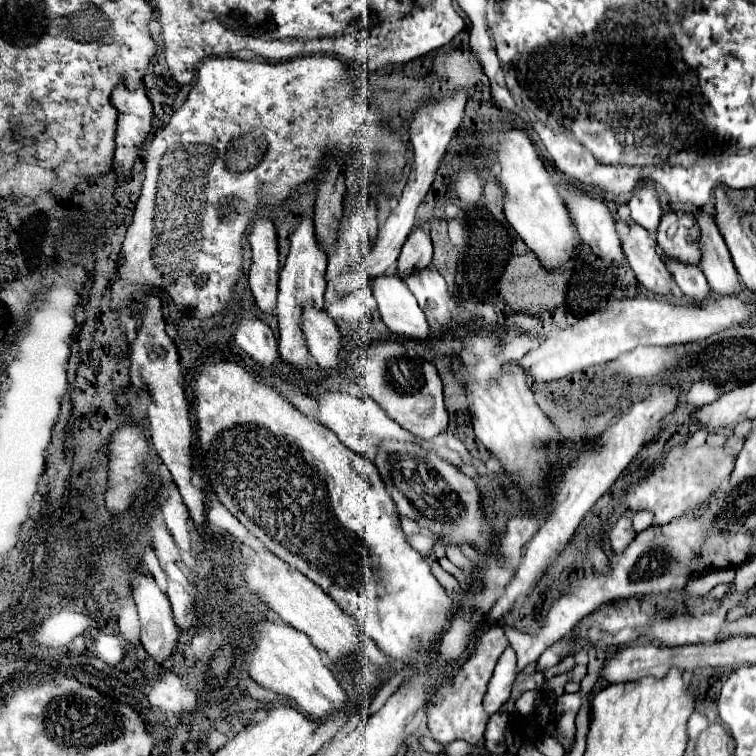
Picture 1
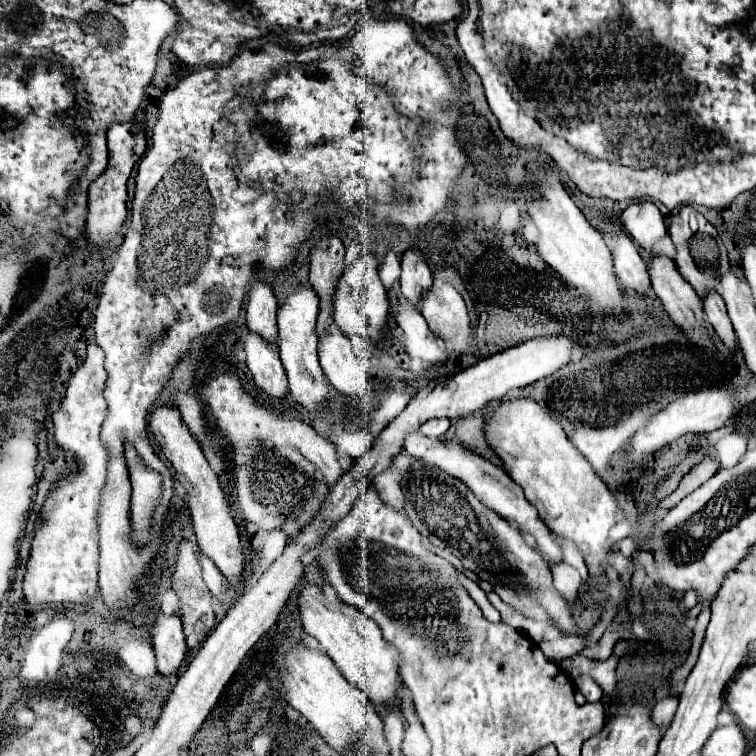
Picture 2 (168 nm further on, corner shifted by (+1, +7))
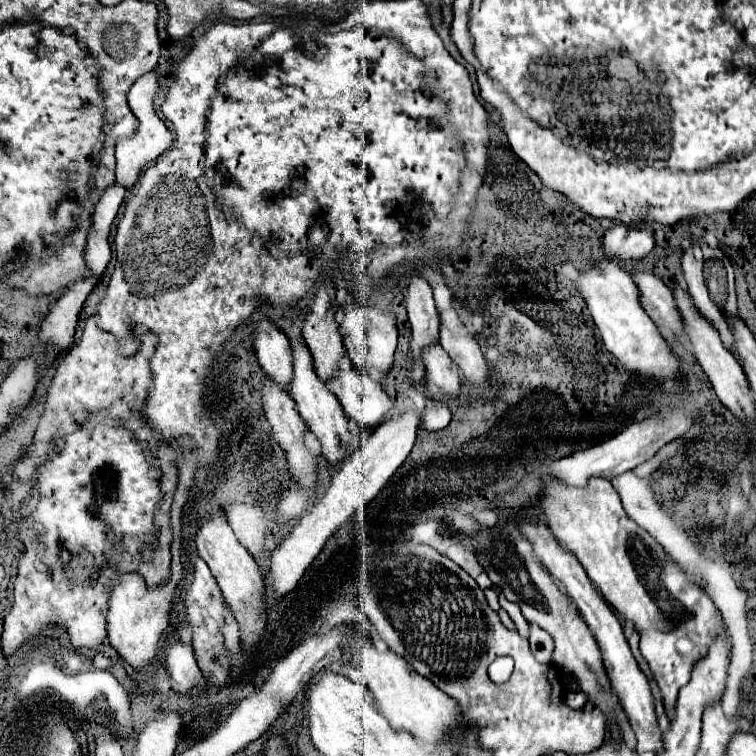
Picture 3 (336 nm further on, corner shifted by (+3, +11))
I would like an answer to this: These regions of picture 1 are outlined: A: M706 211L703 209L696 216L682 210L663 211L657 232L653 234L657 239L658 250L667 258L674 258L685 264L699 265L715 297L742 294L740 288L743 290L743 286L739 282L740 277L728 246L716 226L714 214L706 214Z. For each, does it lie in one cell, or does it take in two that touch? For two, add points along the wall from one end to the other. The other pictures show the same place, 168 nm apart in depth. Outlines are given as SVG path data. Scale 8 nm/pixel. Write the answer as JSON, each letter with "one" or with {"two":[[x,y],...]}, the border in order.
{"A":{"two":[[695,216],[698,227],[699,265]]}}

